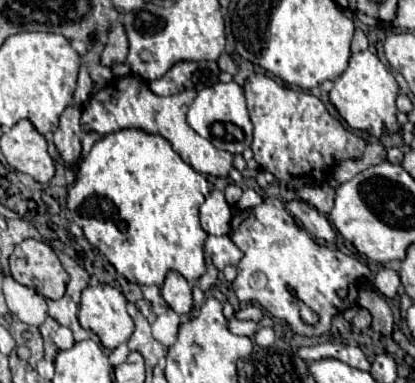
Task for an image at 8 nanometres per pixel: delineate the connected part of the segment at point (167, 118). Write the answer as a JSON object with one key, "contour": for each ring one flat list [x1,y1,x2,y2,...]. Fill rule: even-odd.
{"contour":[[127,75,123,79,113,79,105,89,101,89,83,109,81,115,81,129,85,133,97,131,101,135,115,133,121,129,143,129,145,133,161,135,165,137,171,147,181,155,183,161,187,161,195,171,201,175,213,175,213,177,227,177,229,169,233,167,233,155,227,151,215,149,207,139,197,135,187,125,187,109,195,99,195,91,181,91,169,97,157,97,149,91,147,81,135,75]]}

